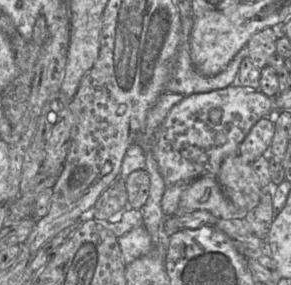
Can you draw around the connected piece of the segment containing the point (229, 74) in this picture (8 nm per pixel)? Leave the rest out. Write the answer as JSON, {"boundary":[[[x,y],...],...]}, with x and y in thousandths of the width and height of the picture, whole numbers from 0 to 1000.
{"boundary":[[[622,56],[622,84],[608,207],[567,302],[567,319],[646,337],[797,298],[814,281],[832,211],[856,189],[849,158],[801,200],[766,249],[735,267],[701,267],[674,246],[653,196],[653,119],[667,88],[667,56]]]}

